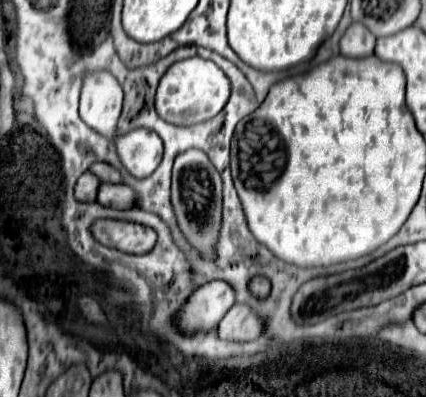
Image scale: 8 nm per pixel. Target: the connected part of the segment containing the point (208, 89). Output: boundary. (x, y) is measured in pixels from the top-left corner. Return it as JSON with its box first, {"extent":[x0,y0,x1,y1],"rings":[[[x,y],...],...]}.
{"extent":[155,57,231,125],"rings":[[[189,57],[173,63],[161,77],[155,107],[159,117],[173,125],[195,125],[215,117],[225,107],[229,95],[231,95],[231,81],[213,61],[201,57]]]}

